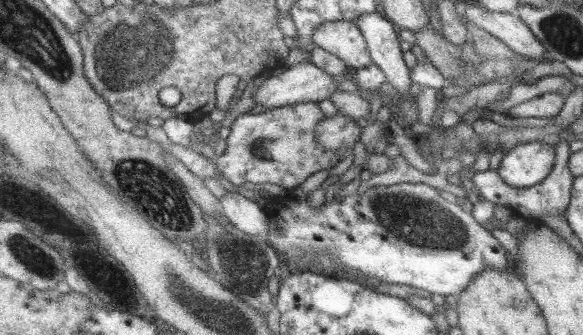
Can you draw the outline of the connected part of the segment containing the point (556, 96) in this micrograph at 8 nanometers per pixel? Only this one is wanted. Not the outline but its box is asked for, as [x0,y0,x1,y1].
[505,93,564,119]

